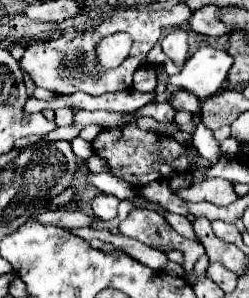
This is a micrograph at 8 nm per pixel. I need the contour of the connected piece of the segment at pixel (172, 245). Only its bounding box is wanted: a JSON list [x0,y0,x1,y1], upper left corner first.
[119,208,205,272]

